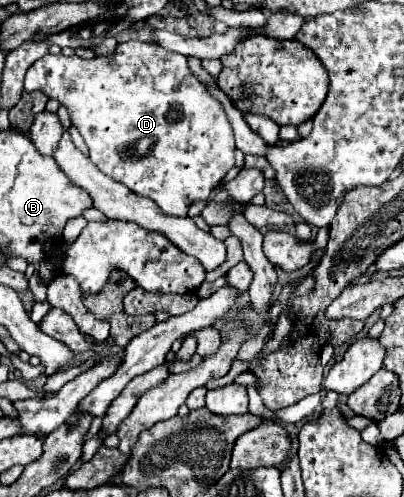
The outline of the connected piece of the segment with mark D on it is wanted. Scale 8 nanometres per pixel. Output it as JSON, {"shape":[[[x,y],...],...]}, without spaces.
{"shape":[[[124,41],[118,43],[118,51],[112,53],[110,57],[94,57],[94,59],[82,59],[82,57],[66,57],[66,55],[44,55],[42,59],[38,59],[26,73],[26,81],[24,81],[24,89],[26,91],[42,91],[46,93],[50,99],[58,99],[62,105],[68,107],[70,111],[70,119],[72,125],[82,133],[88,149],[90,149],[90,159],[94,161],[94,165],[106,173],[108,177],[114,177],[118,183],[124,183],[130,191],[148,197],[152,201],[156,201],[156,205],[172,217],[186,217],[188,215],[188,207],[194,201],[206,201],[210,191],[222,181],[222,177],[234,167],[234,135],[232,135],[232,125],[224,113],[222,103],[212,97],[208,93],[208,89],[192,75],[192,71],[188,69],[188,63],[182,55],[178,53],[170,53],[154,43],[142,43],[142,41]]]}

